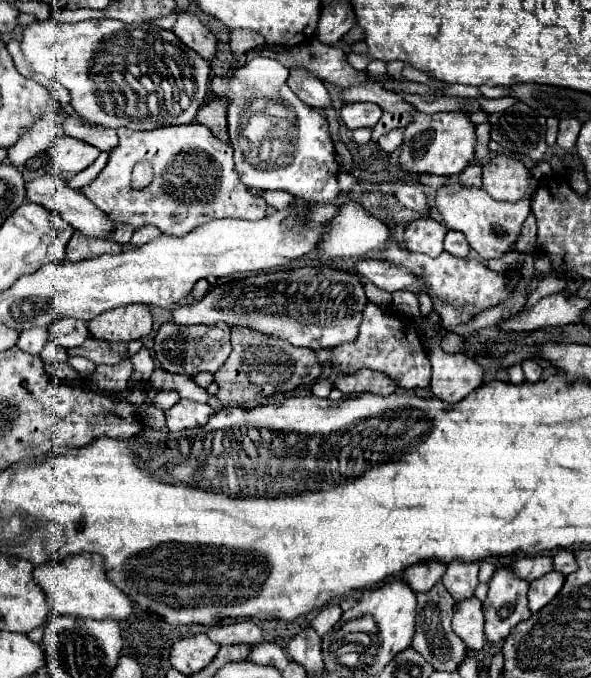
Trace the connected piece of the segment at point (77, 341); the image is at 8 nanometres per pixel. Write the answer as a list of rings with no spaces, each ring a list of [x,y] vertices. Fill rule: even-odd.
[[[63,318],[49,324],[49,340],[59,344],[61,348],[75,348],[81,346],[83,340],[89,336],[87,322],[75,318]]]

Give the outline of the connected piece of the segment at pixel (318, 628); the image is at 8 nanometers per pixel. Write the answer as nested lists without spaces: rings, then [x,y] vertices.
[[[329,604],[313,618],[311,626],[315,628],[315,632],[319,632],[319,636],[325,636],[337,624],[341,616],[343,616],[343,610],[337,604]]]

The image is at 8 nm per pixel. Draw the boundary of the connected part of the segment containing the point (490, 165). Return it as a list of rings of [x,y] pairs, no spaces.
[[[499,154],[483,164],[483,190],[493,200],[517,202],[529,190],[529,172],[523,162]]]

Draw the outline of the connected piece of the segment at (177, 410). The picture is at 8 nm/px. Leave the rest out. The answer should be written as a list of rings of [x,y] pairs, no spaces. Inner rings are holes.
[[[183,398],[165,412],[167,428],[185,430],[185,428],[195,428],[195,426],[205,426],[211,414],[213,414],[213,410],[209,404],[199,404],[199,402]]]

